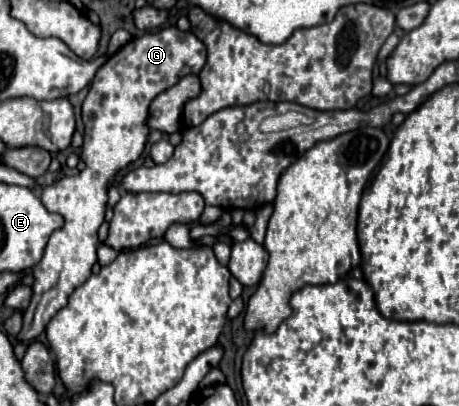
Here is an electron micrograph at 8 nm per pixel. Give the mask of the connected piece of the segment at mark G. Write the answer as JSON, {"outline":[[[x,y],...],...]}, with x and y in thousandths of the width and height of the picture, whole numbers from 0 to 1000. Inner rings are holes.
{"outline":[[[370,64],[370,69],[344,74],[344,79],[322,79],[305,94],[288,94],[209,177],[209,187],[196,207],[192,236],[179,251],[179,296],[183,296],[183,315],[187,315],[183,360],[179,360],[179,399],[187,404],[187,414],[170,433],[144,433],[144,438],[126,443],[122,453],[96,463],[87,478],[96,507],[109,522],[126,522],[139,532],[139,557],[131,567],[113,571],[92,640],[70,660],[70,675],[74,675],[70,739],[52,768],[52,808],[39,823],[44,842],[65,842],[65,837],[83,833],[87,818],[100,808],[105,788],[148,749],[148,734],[161,719],[161,709],[179,704],[192,690],[192,680],[200,675],[200,655],[214,640],[214,631],[209,631],[214,562],[222,557],[231,512],[235,512],[235,463],[240,463],[248,433],[279,404],[296,399],[314,374],[318,345],[327,330],[322,266],[327,266],[331,246],[362,217],[379,212],[397,187],[431,182],[440,172],[440,158],[449,158],[449,113],[440,108],[440,99],[431,99],[418,79],[397,79],[383,64]]]}

